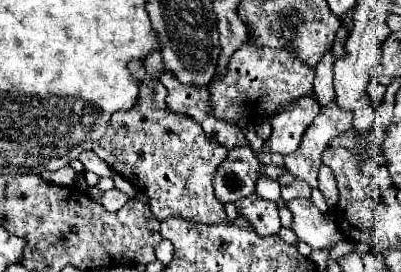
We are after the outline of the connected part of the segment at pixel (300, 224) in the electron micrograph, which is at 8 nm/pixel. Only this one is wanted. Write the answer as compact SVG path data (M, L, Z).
M291 200L287 208L293 212L293 226L291 230L297 238L311 246L311 250L331 250L335 244L343 240L341 230L333 220L321 214L311 200Z

